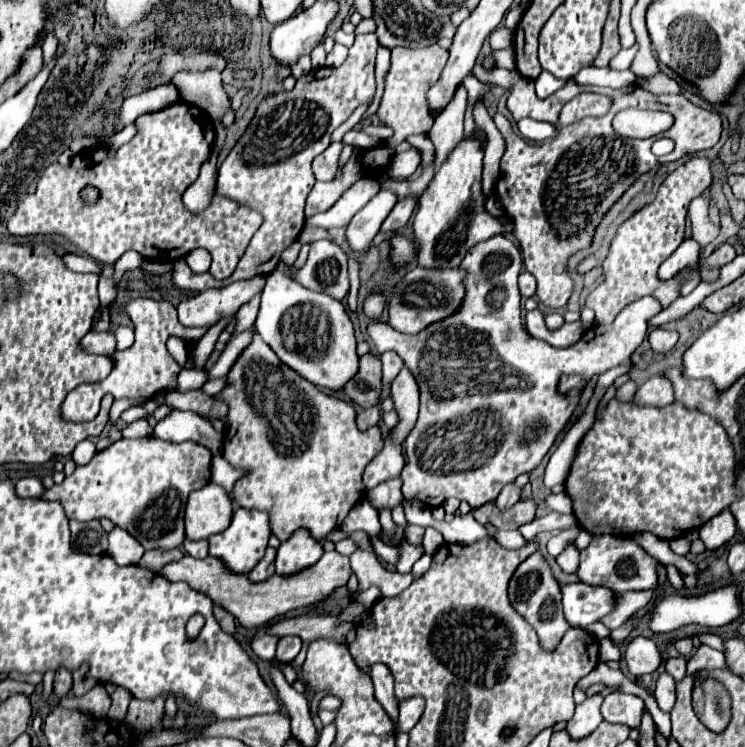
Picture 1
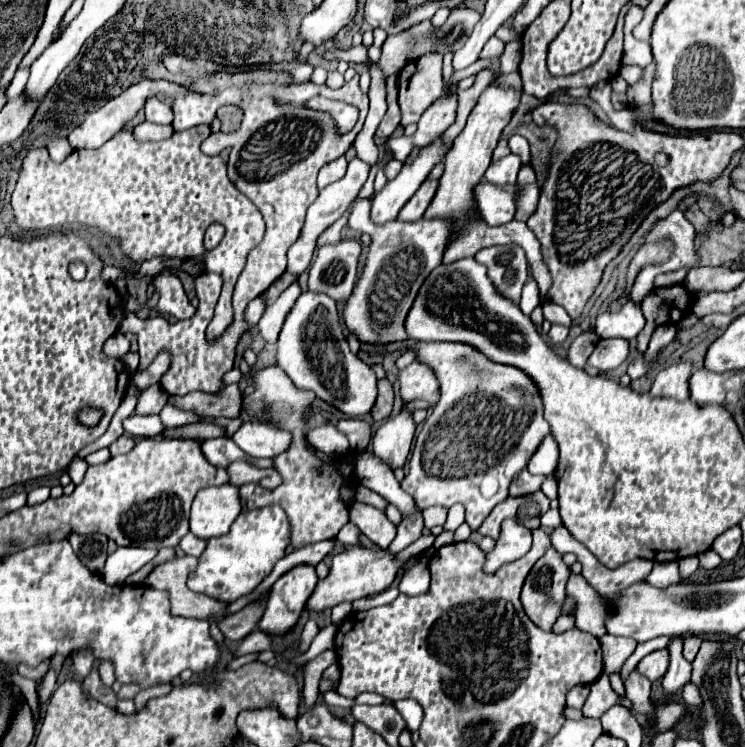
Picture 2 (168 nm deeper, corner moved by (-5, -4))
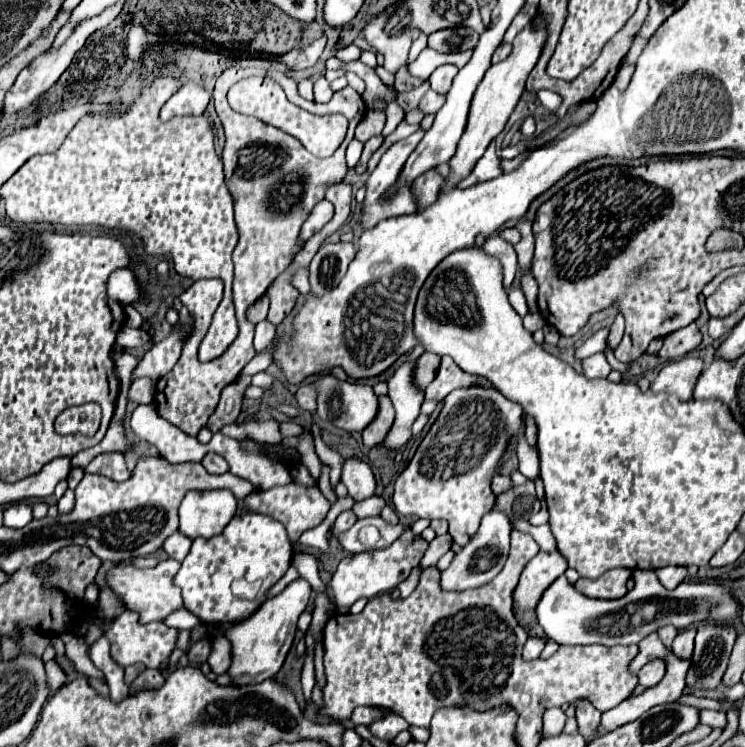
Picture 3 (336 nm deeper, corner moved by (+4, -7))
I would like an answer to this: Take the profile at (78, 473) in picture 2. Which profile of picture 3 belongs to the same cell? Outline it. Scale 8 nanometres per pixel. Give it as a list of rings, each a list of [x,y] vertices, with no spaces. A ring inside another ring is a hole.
[[[67,489],[64,495],[58,500],[58,512],[59,513],[68,513],[73,509],[75,503],[74,491]]]

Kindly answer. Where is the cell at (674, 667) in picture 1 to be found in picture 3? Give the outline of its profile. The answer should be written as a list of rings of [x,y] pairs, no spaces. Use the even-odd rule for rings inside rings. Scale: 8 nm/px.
[[[703,709],[701,711],[701,723],[703,725],[709,725],[713,729],[725,729],[727,727],[727,715],[725,713],[717,713],[717,711]]]

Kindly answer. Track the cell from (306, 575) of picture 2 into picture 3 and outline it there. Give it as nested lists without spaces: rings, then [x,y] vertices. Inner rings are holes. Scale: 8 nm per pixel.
[[[305,579],[293,581],[283,593],[279,593],[273,599],[267,599],[257,613],[253,613],[249,619],[229,627],[225,631],[225,637],[231,641],[231,667],[227,673],[231,675],[231,683],[261,683],[263,679],[275,677],[277,671],[281,669],[293,639],[297,631],[297,619],[305,611],[307,603],[311,597],[311,587]]]

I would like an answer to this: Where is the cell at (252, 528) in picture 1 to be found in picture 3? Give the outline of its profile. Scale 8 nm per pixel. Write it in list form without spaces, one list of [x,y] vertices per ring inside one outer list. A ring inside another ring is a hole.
[[[241,513],[229,521],[221,535],[211,539],[197,537],[193,541],[189,555],[175,575],[175,585],[179,585],[183,591],[185,609],[197,615],[201,623],[239,623],[261,607],[261,603],[267,599],[267,591],[289,569],[291,559],[293,545],[279,521],[259,513]],[[245,575],[249,581],[261,579],[263,583],[255,601],[241,601],[231,593],[231,581]]]

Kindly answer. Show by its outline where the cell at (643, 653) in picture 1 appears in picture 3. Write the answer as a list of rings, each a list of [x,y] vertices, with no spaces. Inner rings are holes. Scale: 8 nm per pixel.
[[[653,659],[637,675],[639,675],[639,683],[645,689],[649,689],[649,687],[657,685],[663,679],[663,675],[665,675],[665,663],[661,659]]]

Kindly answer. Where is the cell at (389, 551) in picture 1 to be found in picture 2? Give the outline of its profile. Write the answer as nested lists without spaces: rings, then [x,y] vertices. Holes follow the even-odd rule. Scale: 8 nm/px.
[[[349,521],[337,535],[337,540],[345,546],[352,546],[359,543],[359,528]]]

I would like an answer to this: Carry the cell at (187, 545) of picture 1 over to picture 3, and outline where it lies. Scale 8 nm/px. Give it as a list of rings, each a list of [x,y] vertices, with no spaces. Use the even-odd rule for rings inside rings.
[[[173,533],[165,543],[163,543],[163,551],[171,557],[171,559],[177,559],[177,561],[183,561],[185,555],[189,553],[189,547],[191,547],[191,539],[185,537],[183,533]]]

